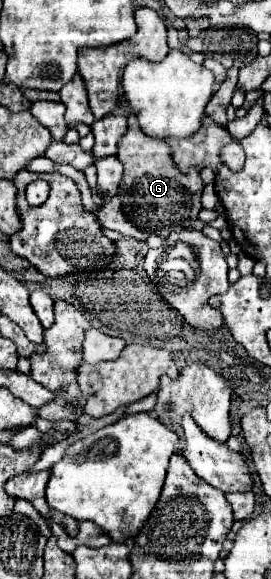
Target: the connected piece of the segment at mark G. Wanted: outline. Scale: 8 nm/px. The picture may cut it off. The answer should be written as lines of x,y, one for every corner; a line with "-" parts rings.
131,114
127,122
127,132
117,144
117,158
125,166
123,182
119,186
119,198
123,202
125,216
135,222
139,230
163,238
167,238
171,232
189,228
197,220
197,214
201,210
203,182
199,178
199,172
191,168
187,174
181,174
173,164
165,140
143,134
135,114

